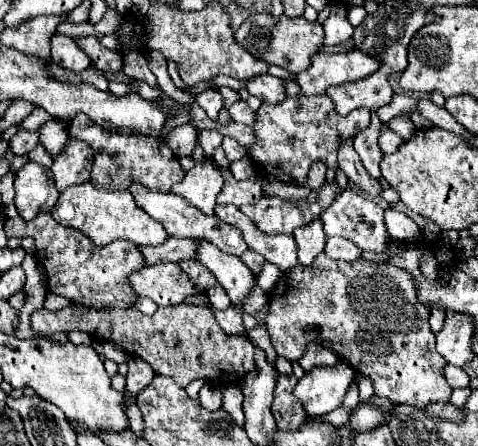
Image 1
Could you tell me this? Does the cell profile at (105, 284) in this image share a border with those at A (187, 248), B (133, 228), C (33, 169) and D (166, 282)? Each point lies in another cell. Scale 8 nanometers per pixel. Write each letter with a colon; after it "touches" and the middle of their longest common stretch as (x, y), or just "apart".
A: touches (143, 256)
B: touches (88, 235)
C: touches (34, 218)
D: touches (130, 282)

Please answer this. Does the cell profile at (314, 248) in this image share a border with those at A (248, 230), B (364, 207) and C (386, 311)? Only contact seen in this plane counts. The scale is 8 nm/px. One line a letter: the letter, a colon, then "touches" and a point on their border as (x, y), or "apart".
A: touches (296, 247)
B: touches (323, 227)
C: touches (312, 262)

